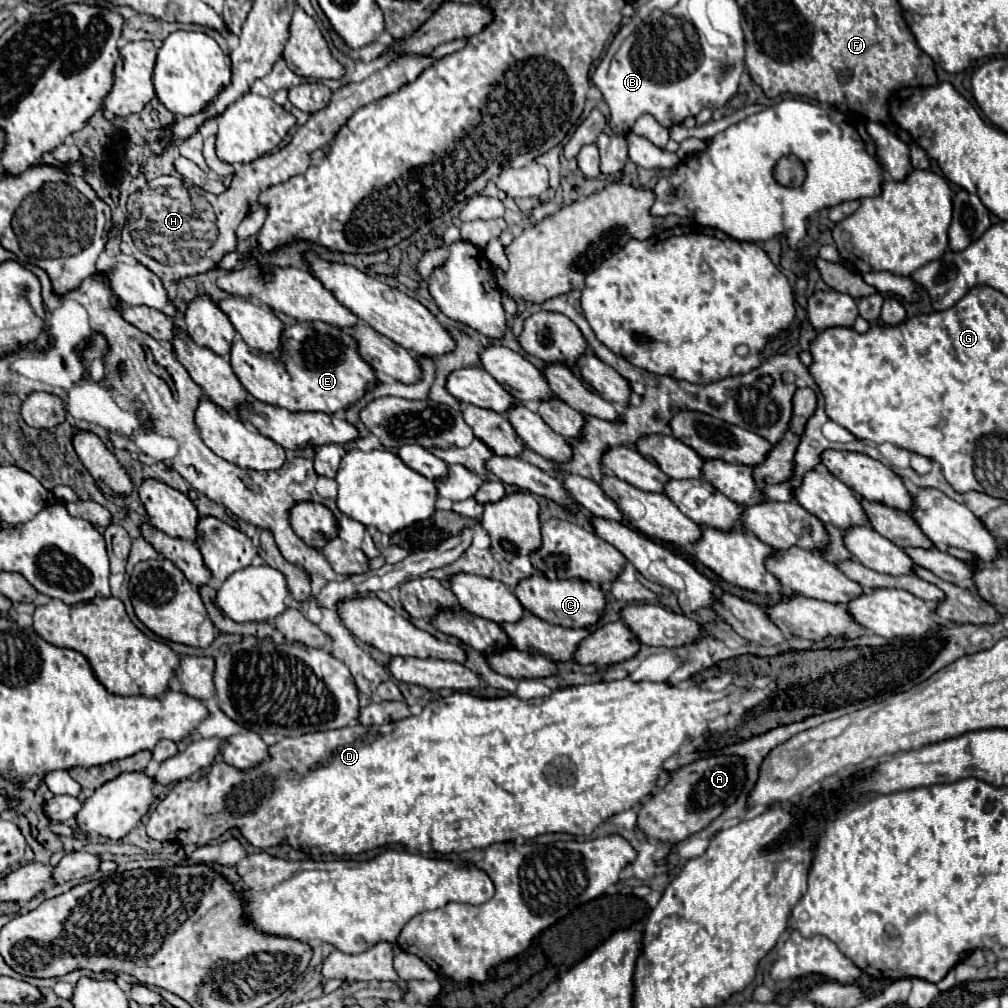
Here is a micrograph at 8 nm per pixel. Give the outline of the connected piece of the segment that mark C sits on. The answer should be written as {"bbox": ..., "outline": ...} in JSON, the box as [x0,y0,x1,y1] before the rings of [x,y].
{"bbox":[514,577,606,629],"outline":[[[528,577],[518,583],[514,593],[530,613],[534,613],[536,617],[540,617],[548,623],[560,625],[560,627],[578,629],[578,627],[596,625],[604,617],[604,609],[606,609],[604,591],[600,587],[594,587],[588,581],[580,581],[580,579],[550,581],[546,577]]]}

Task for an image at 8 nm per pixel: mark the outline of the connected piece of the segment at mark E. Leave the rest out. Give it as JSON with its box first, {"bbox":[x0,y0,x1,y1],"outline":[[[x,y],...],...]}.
{"bbox":[230,321,378,413],"outline":[[[298,321],[282,331],[280,353],[260,353],[236,339],[230,351],[236,377],[258,401],[274,407],[298,411],[338,413],[360,401],[378,385],[374,367],[358,353],[358,341],[350,331],[322,321]]]}

